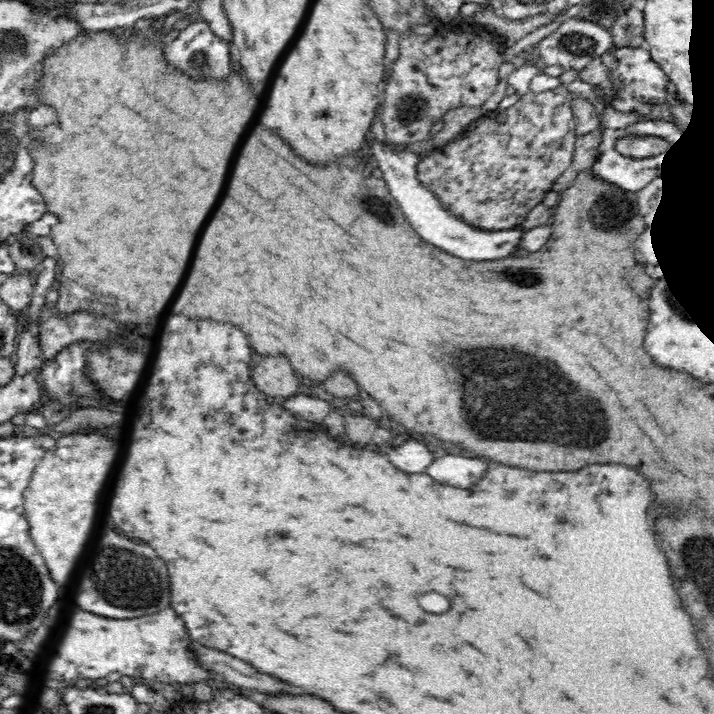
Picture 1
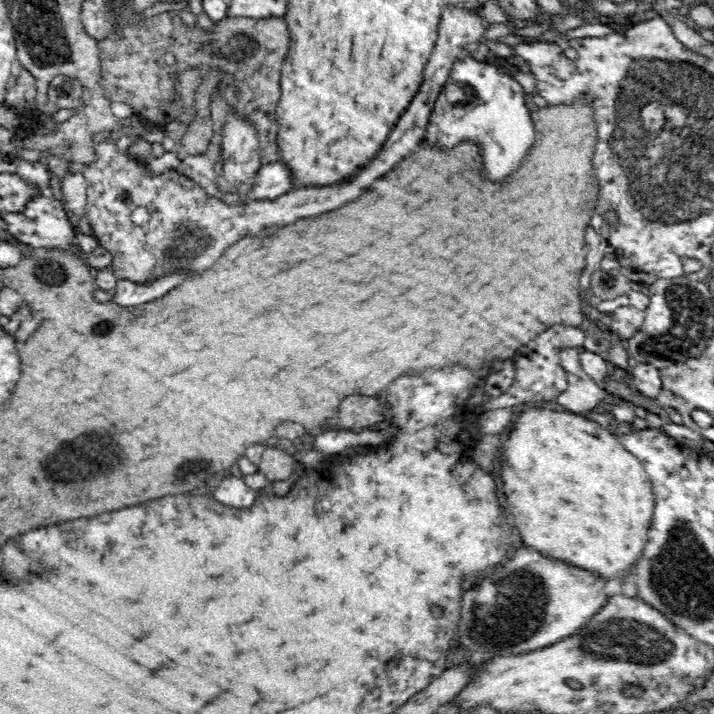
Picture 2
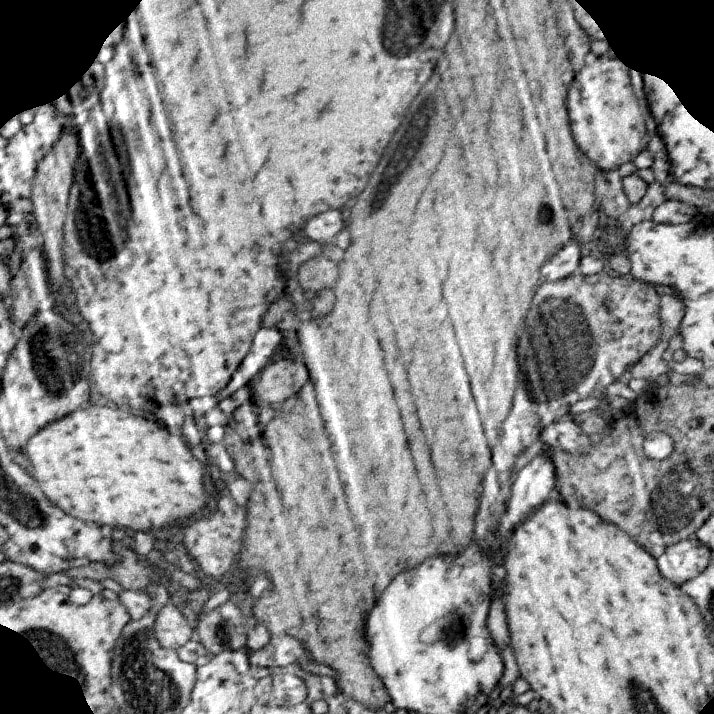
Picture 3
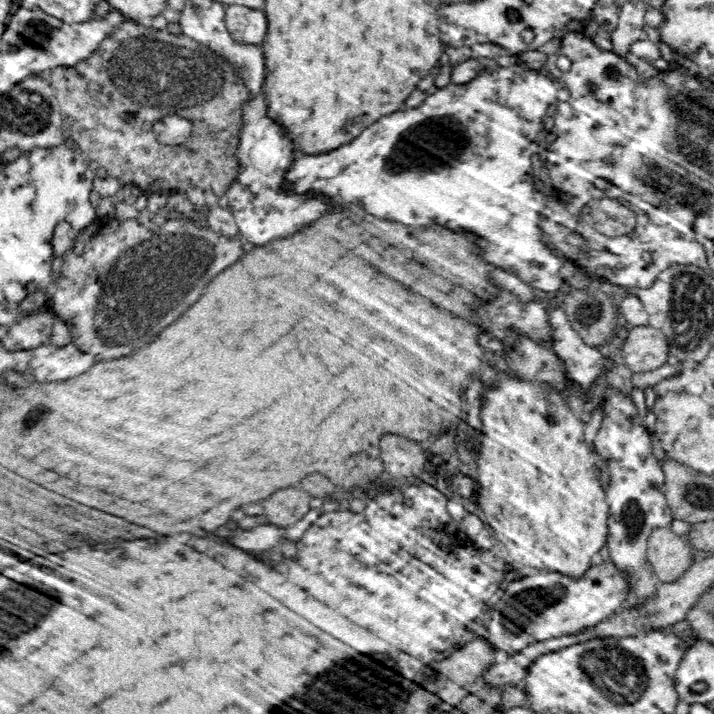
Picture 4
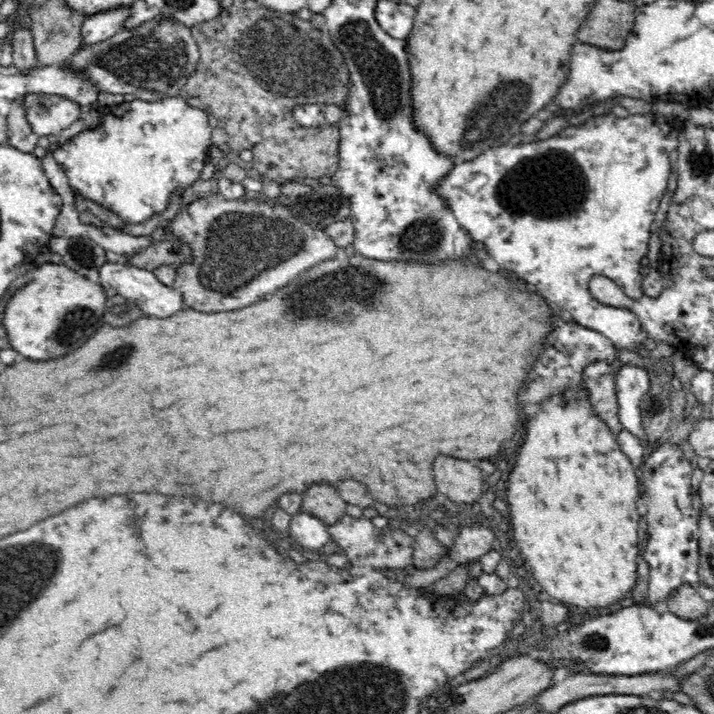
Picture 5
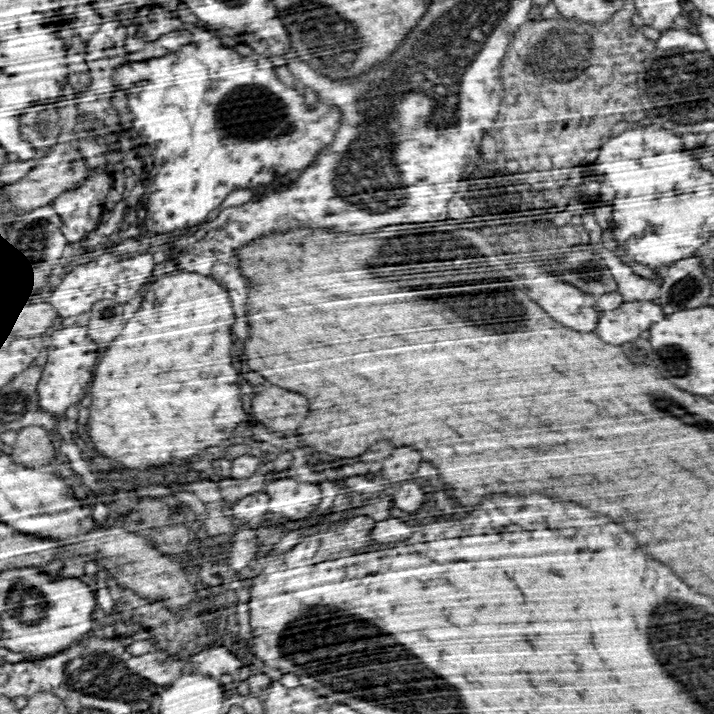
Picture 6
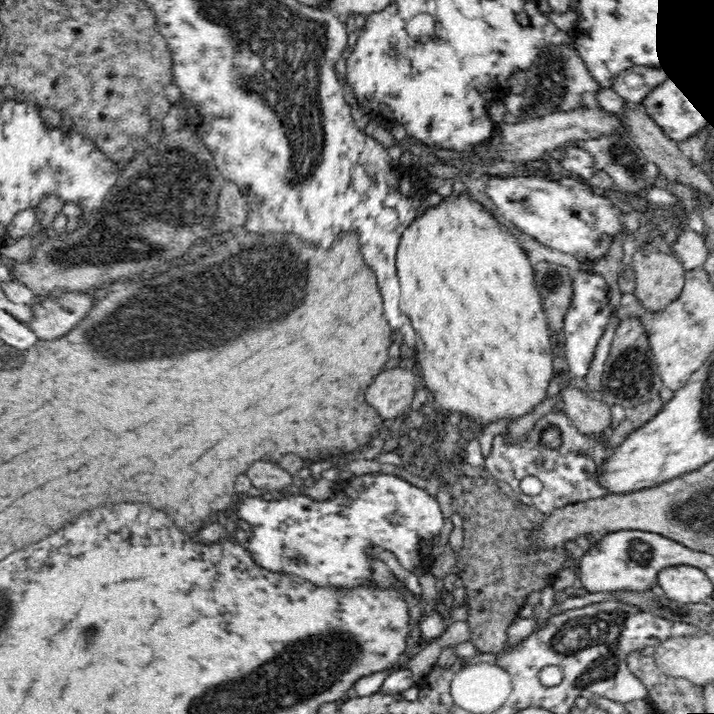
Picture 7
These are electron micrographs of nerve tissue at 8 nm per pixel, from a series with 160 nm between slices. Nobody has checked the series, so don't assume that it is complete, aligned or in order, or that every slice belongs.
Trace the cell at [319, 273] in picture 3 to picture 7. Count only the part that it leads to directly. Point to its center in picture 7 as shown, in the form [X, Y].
[263, 475]

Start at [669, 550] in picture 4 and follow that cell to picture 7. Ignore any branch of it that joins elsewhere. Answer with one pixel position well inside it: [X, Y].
[591, 417]

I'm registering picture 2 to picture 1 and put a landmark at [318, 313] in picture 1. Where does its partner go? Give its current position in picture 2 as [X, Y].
[295, 353]

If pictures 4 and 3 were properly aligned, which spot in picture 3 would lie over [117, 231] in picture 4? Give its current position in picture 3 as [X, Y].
[618, 348]

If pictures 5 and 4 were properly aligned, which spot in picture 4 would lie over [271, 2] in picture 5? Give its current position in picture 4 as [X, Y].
[131, 25]

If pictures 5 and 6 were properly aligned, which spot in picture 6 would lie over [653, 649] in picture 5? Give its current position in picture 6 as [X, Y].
[43, 516]

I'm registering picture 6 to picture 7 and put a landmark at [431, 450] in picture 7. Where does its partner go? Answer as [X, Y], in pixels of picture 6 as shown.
[236, 465]

